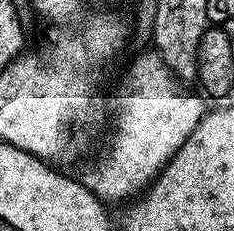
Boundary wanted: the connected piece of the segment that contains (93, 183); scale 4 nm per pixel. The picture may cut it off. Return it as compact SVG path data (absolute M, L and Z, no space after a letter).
M150 52L141 54L132 63L127 78L120 83L115 97L115 134L111 146L85 176L89 191L104 203L126 202L142 193L171 160L171 154L189 139L205 112L204 98L198 92L186 93L158 52Z

